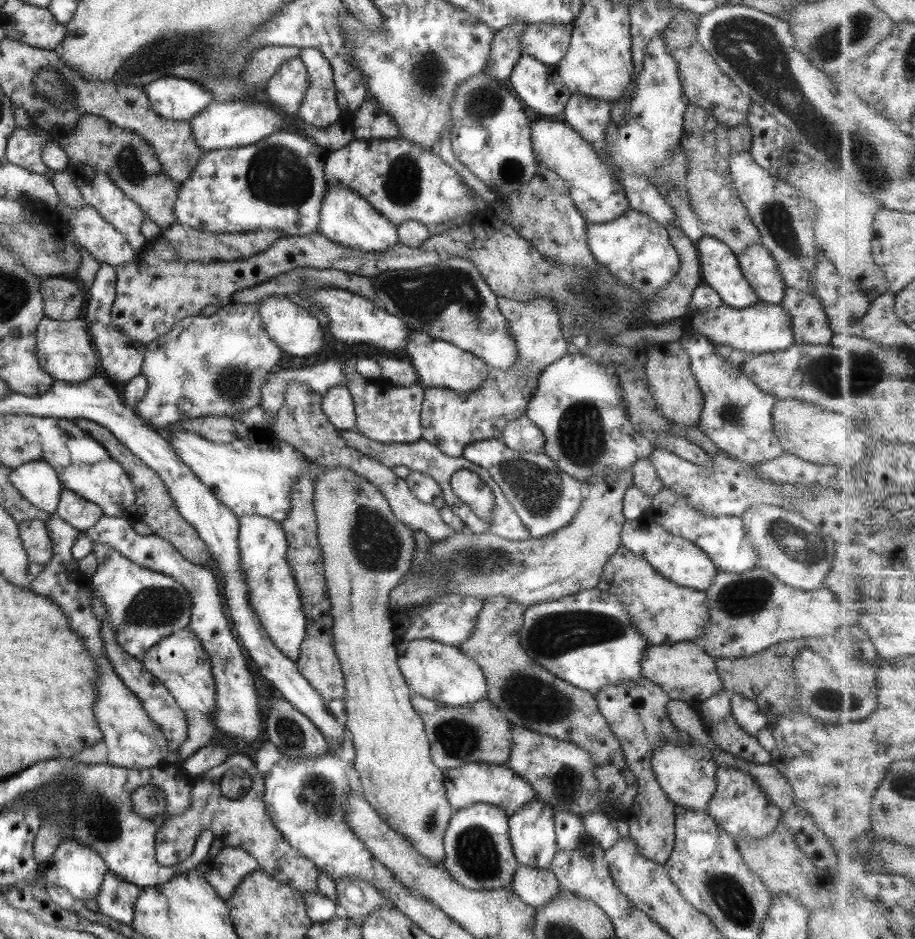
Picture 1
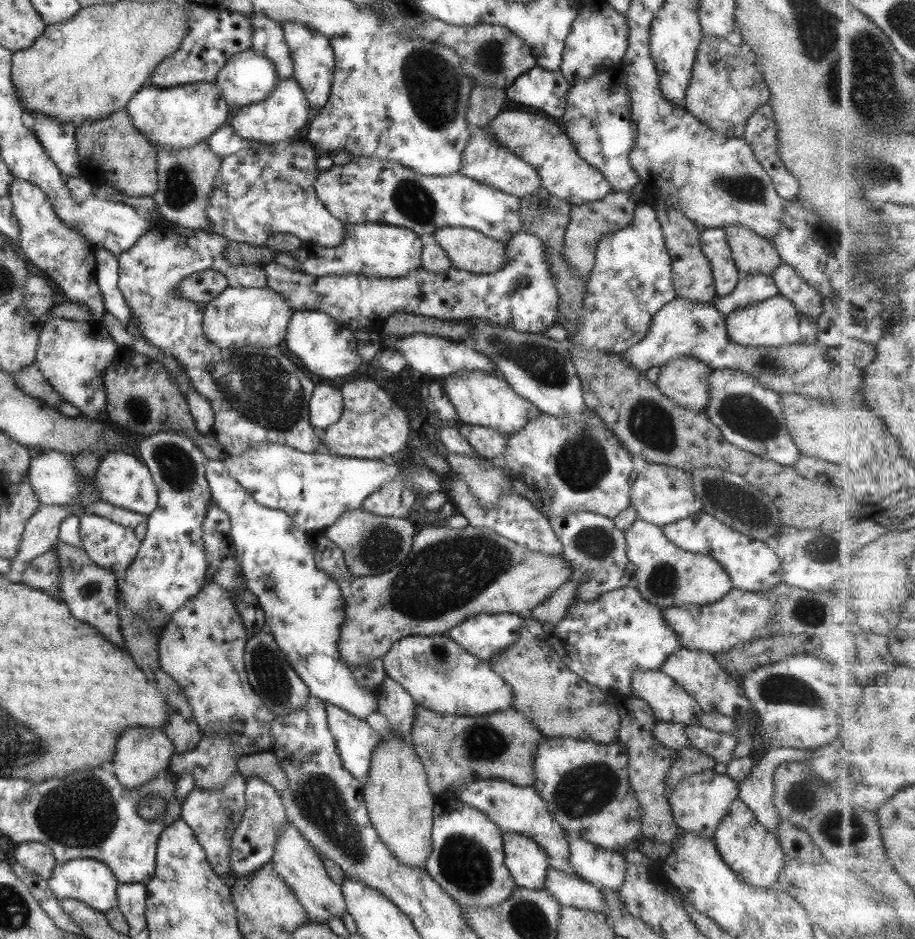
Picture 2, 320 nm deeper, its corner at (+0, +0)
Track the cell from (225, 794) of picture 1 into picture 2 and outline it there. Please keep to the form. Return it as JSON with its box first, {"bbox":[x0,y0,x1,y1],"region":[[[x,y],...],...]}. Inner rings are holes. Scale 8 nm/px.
{"bbox":[269,823,346,923],"region":[[[288,823],[284,824],[284,828],[276,838],[275,853],[269,863],[273,865],[273,870],[279,878],[282,878],[292,890],[310,922],[326,923],[330,918],[336,916],[341,918],[346,913],[346,904],[340,886],[327,876],[323,860],[316,854],[311,844]]]}

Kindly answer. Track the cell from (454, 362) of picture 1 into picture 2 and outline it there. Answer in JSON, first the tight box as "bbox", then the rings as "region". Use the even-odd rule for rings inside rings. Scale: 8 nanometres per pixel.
{"bbox":[441,371,540,436],"region":[[[464,371],[443,378],[441,386],[454,406],[460,424],[483,426],[494,429],[503,436],[509,436],[519,432],[528,422],[540,415],[535,406],[521,398],[501,376]]]}

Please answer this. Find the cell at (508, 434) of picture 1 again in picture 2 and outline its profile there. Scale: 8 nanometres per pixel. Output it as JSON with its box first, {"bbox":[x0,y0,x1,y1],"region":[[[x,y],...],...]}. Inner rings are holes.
{"bbox":[456,423,508,459],"region":[[[457,423],[456,427],[459,434],[470,444],[478,456],[483,456],[485,459],[497,459],[506,449],[508,436],[503,436],[494,429],[460,423]]]}

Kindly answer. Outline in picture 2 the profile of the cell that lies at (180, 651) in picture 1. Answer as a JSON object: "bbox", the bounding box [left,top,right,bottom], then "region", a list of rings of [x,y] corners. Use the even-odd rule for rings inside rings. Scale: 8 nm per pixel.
{"bbox":[157,567,275,755],"region":[[[207,567],[203,588],[187,598],[183,606],[171,614],[171,622],[163,626],[159,641],[157,641],[157,655],[159,668],[171,677],[186,698],[191,708],[193,722],[199,730],[208,733],[223,731],[234,745],[240,748],[242,755],[251,755],[269,751],[272,748],[269,724],[275,720],[271,712],[263,706],[259,695],[251,688],[244,669],[243,654],[246,644],[246,630],[240,621],[239,612],[233,604],[233,594],[225,592],[221,586],[215,586],[213,575],[216,570]]]}

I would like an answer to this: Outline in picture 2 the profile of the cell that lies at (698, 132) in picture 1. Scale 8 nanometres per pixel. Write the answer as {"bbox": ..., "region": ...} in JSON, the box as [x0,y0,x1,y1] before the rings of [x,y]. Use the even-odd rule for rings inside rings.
{"bbox":[722,225,782,275],"region":[[[726,225],[722,229],[739,275],[770,275],[782,263],[774,246],[746,227]]]}

